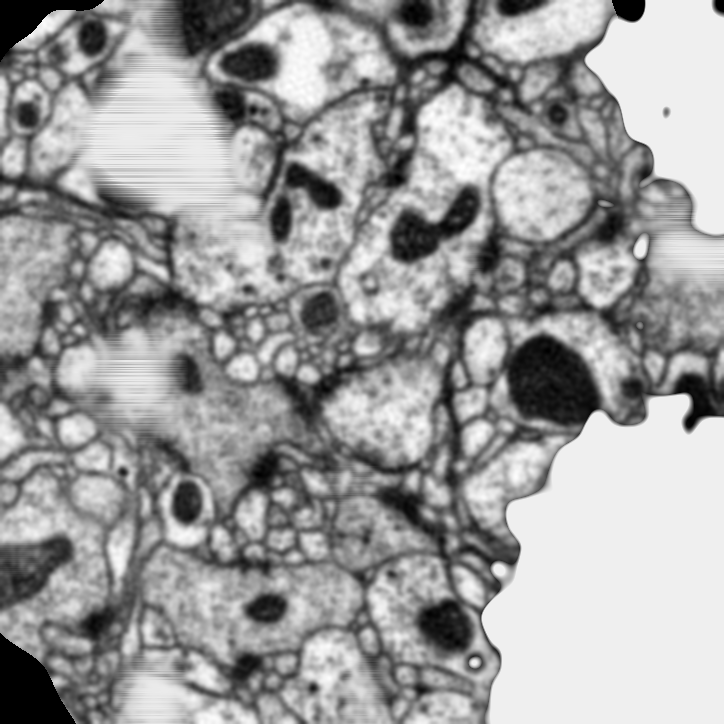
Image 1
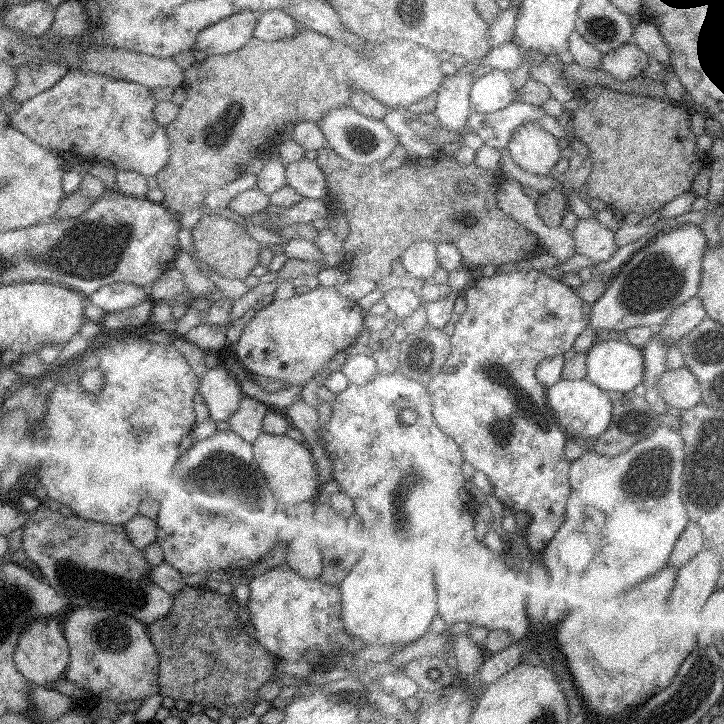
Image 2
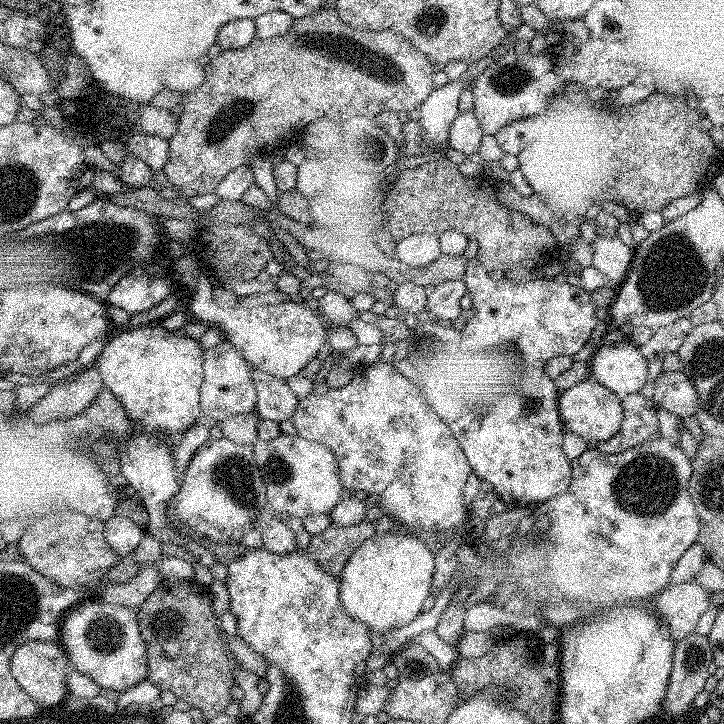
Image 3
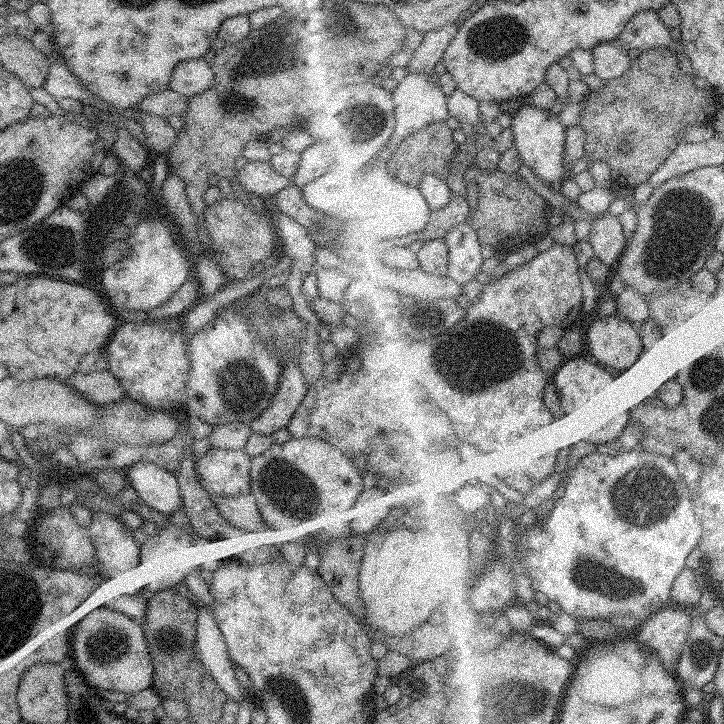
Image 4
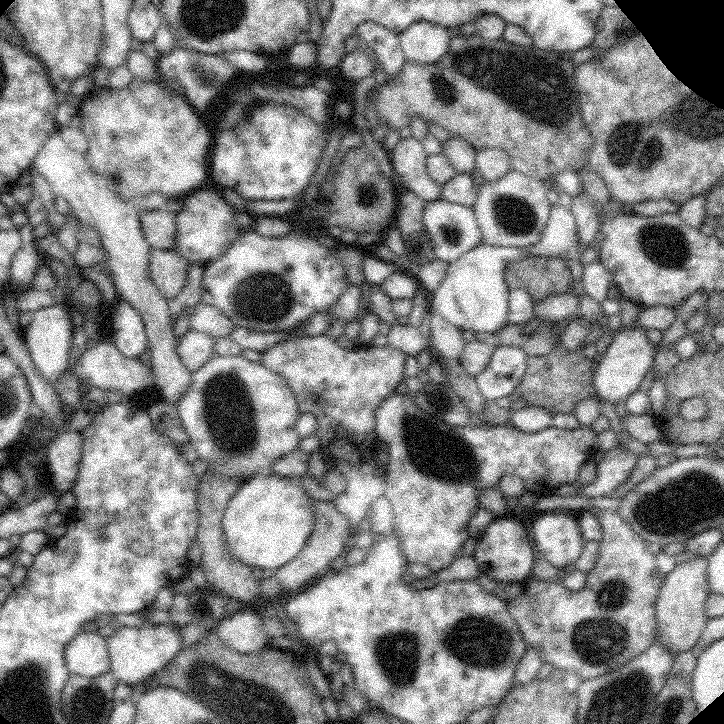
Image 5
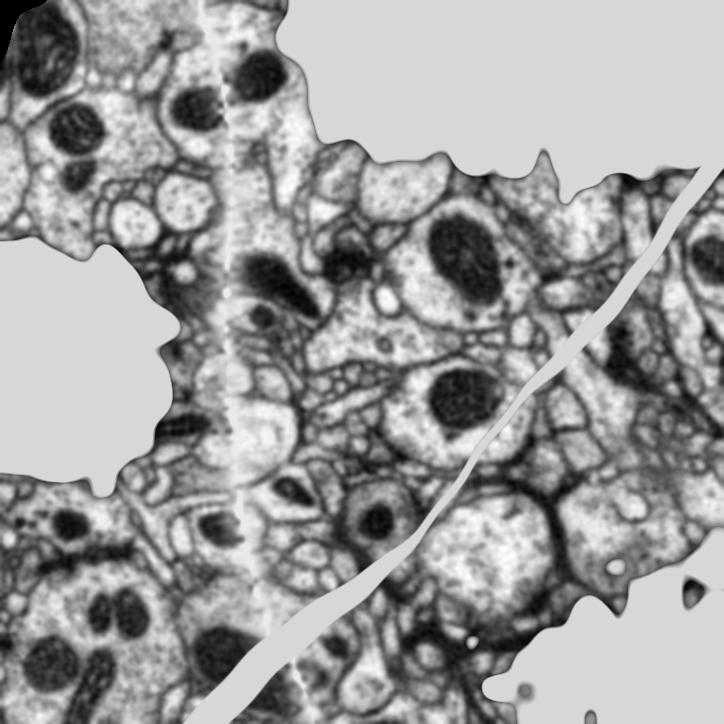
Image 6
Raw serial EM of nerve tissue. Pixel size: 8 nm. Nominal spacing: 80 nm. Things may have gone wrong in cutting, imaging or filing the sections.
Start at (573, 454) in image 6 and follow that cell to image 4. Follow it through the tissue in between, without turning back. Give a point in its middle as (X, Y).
(104, 388)

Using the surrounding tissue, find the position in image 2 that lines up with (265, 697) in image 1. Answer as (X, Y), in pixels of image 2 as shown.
(159, 70)

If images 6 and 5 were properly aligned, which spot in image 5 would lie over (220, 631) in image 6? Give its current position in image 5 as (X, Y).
(540, 118)

